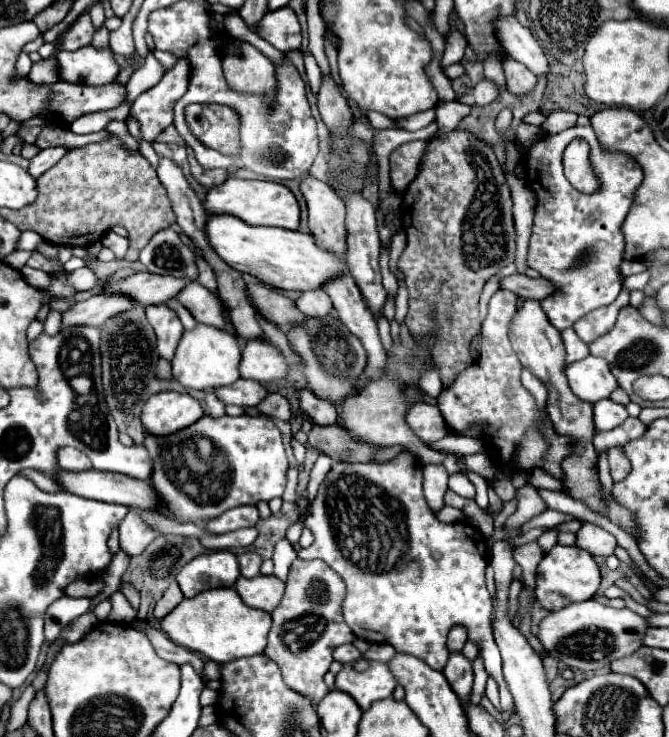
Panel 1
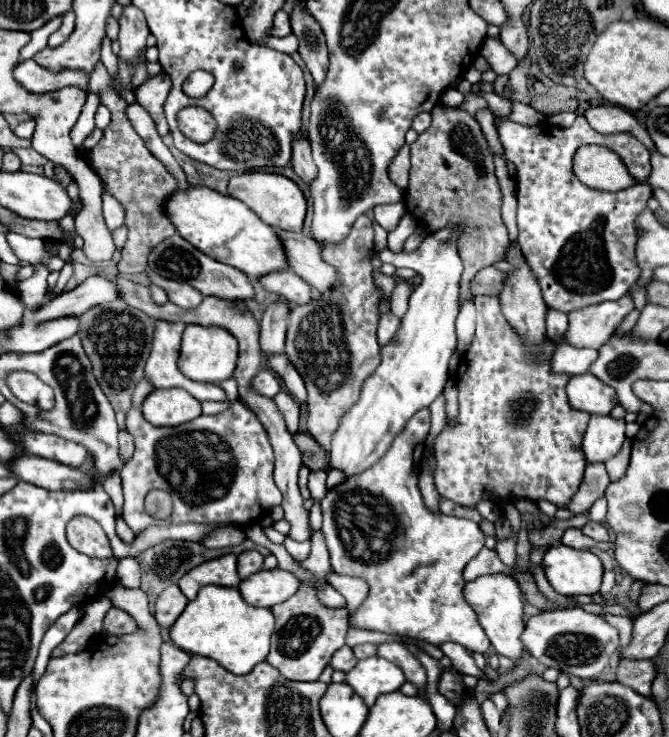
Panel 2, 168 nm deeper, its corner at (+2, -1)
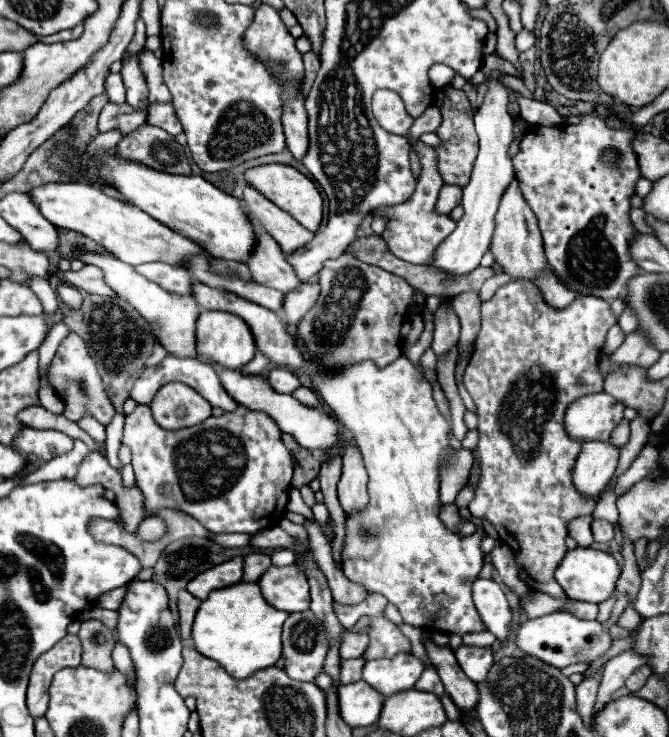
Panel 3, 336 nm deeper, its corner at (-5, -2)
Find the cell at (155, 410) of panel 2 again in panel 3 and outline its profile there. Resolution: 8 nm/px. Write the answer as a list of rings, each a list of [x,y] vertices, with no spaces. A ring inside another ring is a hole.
[[[171,382],[159,388],[149,406],[155,422],[167,430],[195,426],[211,416],[211,404],[181,382]]]

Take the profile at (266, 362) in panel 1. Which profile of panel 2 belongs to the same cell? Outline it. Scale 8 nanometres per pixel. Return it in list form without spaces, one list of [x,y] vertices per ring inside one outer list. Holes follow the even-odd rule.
[[[274,301],[266,307],[264,317],[260,321],[260,347],[264,353],[284,351],[288,315],[290,315],[288,303]]]

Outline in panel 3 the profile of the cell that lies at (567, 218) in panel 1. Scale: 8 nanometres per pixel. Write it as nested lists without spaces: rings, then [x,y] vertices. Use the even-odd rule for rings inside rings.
[[[583,114],[579,124],[559,124],[559,126],[543,126],[537,130],[527,130],[519,144],[519,154],[513,158],[515,174],[519,180],[519,190],[537,216],[539,230],[543,234],[545,256],[549,260],[551,270],[567,288],[579,294],[589,294],[605,300],[619,298],[627,288],[629,280],[639,274],[639,266],[631,260],[631,252],[627,252],[627,244],[631,244],[631,236],[635,236],[635,226],[631,224],[631,196],[635,196],[637,180],[641,178],[639,162],[633,150],[633,140],[637,136],[635,128],[613,130],[607,128],[603,118],[593,114]],[[605,148],[617,148],[621,154],[621,164],[607,166],[601,164],[601,152]]]

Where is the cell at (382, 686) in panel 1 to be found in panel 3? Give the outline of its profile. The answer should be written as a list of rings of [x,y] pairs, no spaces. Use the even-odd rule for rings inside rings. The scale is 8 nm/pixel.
[[[399,654],[391,660],[367,660],[363,666],[363,680],[387,698],[391,694],[413,688],[423,668],[425,666],[421,660],[417,660],[413,654]]]

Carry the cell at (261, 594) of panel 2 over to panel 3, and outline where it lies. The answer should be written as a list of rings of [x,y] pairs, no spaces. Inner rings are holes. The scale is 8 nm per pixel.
[[[271,566],[259,578],[259,586],[263,598],[277,610],[301,612],[309,608],[309,584],[305,574],[295,566]]]

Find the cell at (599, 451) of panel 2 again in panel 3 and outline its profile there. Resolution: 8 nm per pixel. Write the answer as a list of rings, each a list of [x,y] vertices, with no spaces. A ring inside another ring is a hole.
[[[611,442],[583,444],[579,452],[579,460],[575,464],[575,476],[573,476],[577,490],[583,492],[585,496],[597,498],[617,468],[619,452],[621,450]]]

